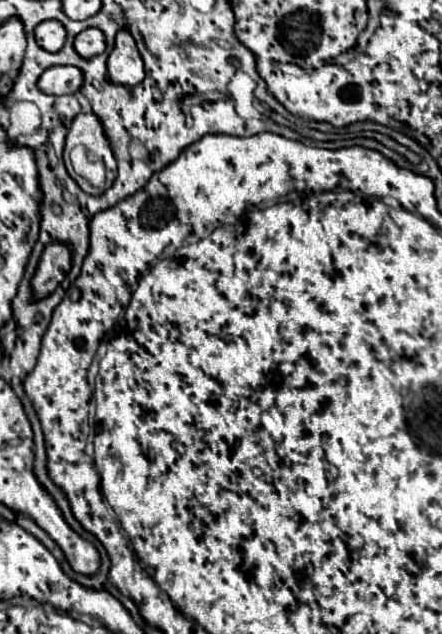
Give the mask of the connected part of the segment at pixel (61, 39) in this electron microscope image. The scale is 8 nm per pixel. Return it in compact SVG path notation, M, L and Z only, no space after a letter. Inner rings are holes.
M45 20L35 28L37 44L47 52L59 52L65 44L65 28L57 20Z

